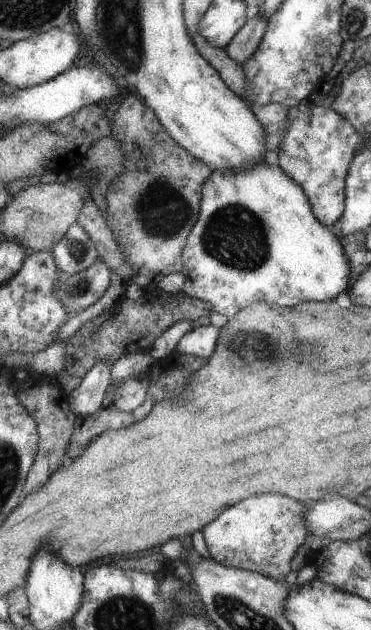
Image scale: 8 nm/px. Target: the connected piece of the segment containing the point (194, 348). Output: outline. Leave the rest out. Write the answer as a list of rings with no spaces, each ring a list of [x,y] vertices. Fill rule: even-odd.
[[[215,325],[201,326],[187,332],[176,345],[176,350],[183,355],[210,358],[219,345],[221,330]]]

